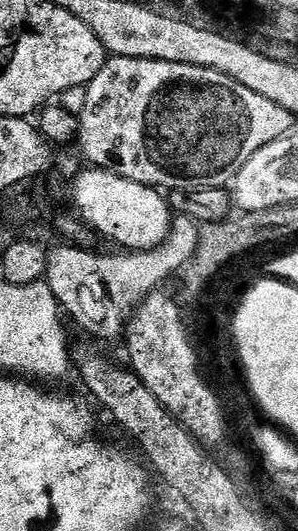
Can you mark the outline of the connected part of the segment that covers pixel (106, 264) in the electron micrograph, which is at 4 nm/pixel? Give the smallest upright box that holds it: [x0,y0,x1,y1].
[47,214,201,340]

